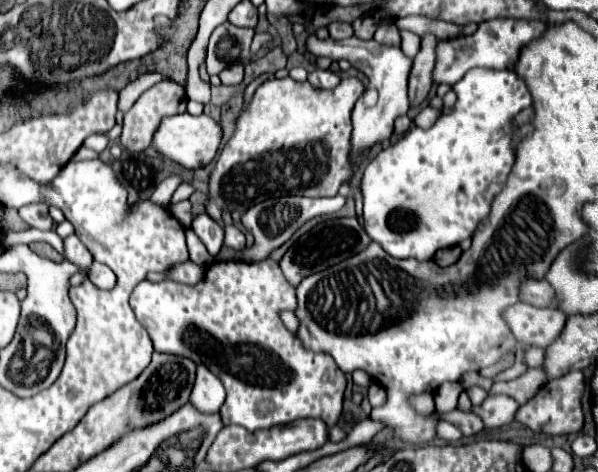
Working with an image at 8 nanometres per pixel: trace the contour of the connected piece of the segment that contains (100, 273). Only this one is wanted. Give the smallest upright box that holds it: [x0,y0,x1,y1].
[88,262,116,290]

